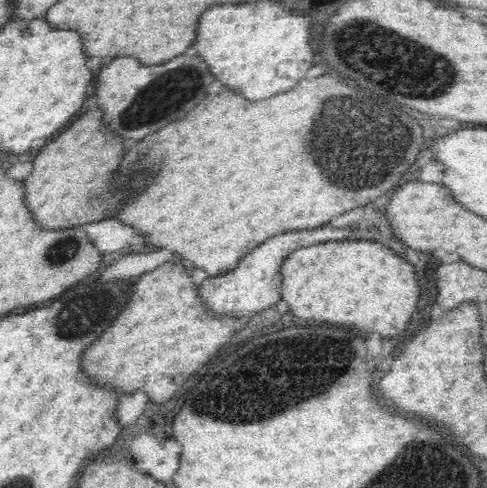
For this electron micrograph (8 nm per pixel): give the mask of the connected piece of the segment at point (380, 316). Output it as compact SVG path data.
M336 240L292 251L280 266L281 302L288 302L298 318L312 318L340 326L358 326L358 330L378 332L384 338L396 336L406 328L412 318L416 318L420 301L420 282L414 266L404 262L390 248L364 240Z

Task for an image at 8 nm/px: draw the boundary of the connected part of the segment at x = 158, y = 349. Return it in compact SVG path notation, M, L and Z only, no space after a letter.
M170 260L160 263L152 272L140 276L140 280L132 288L134 296L130 304L113 321L112 328L108 326L104 330L104 336L84 352L84 372L96 384L122 393L144 390L150 397L149 402L166 402L188 378L194 378L198 374L205 361L210 360L220 346L236 336L239 327L247 322L248 317L241 319L231 314L217 316L216 313L210 313L200 299L200 285L192 281L188 271L189 268L186 270L182 264L174 264L174 260Z

